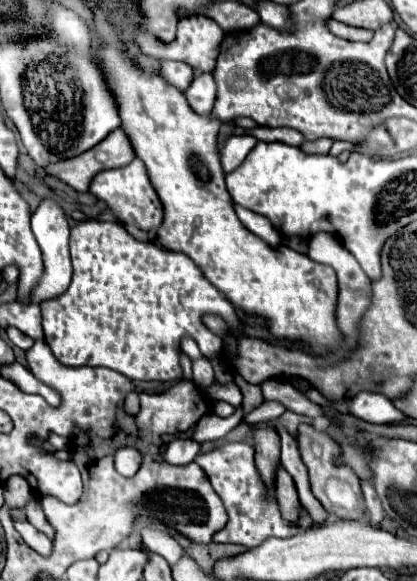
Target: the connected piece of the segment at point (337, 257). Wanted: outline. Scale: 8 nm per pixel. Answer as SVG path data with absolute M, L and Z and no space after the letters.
M319 232L309 240L309 252L307 256L311 260L323 262L333 266L333 270L337 272L337 284L339 284L339 294L337 294L337 308L335 308L335 322L341 334L345 334L345 342L351 346L357 340L359 334L359 320L361 314L367 310L369 306L369 294L371 294L371 280L367 278L367 274L361 270L359 262L343 248L343 244L339 242L339 238L335 238L333 234L327 232Z

